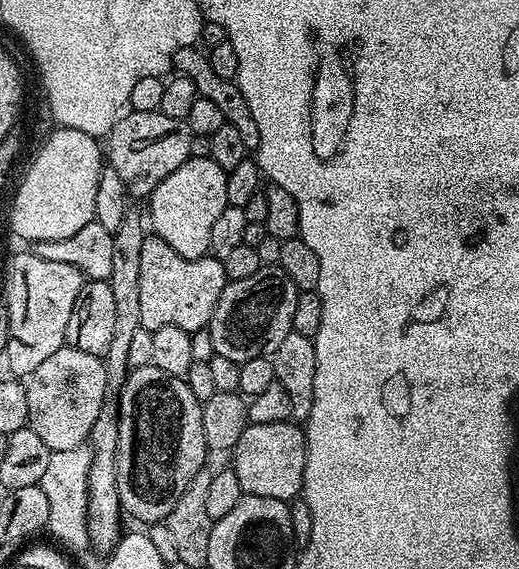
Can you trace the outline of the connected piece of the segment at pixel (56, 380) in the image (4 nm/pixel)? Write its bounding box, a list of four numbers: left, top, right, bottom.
[24,347,108,451]

